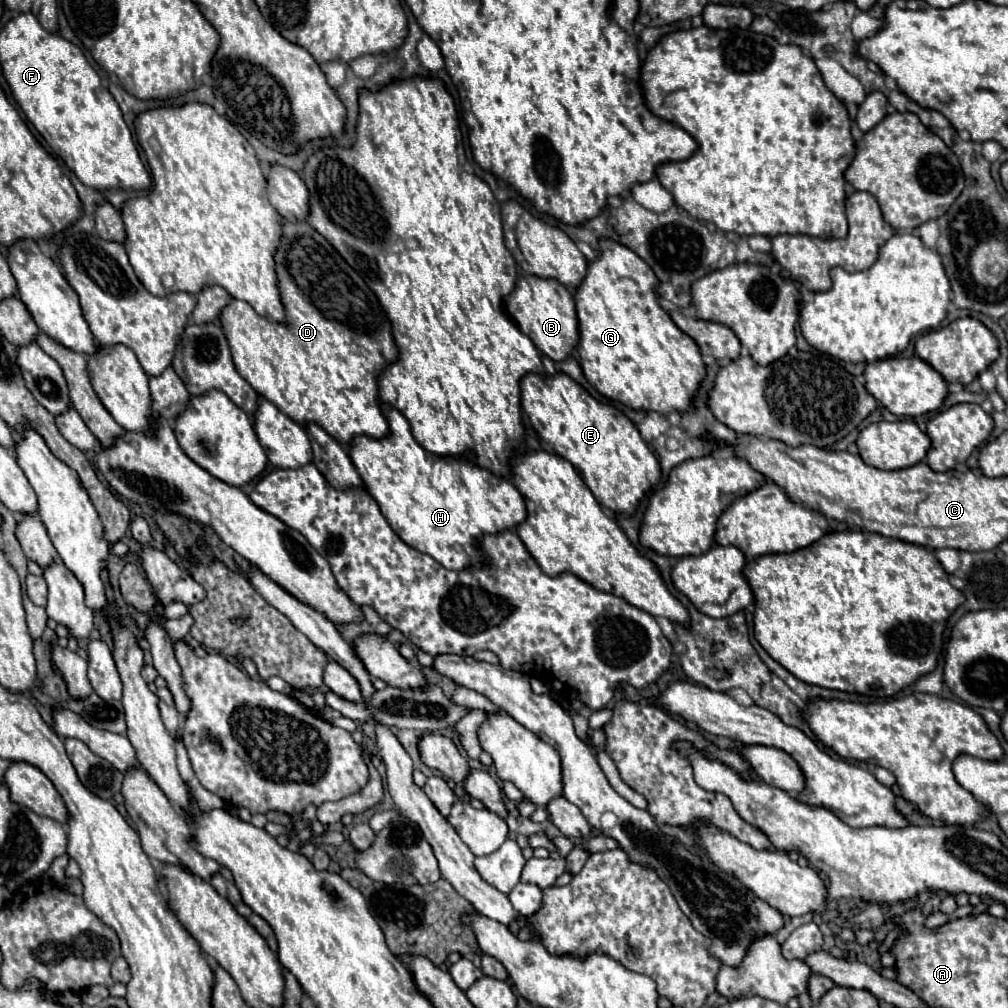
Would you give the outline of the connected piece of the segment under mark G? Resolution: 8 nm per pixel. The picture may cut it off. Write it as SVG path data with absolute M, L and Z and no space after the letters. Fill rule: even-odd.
M602 241L602 245L598 245L598 257L588 261L588 271L586 271L586 277L582 279L582 283L576 287L574 291L574 301L576 301L576 315L578 315L578 331L580 331L580 339L578 339L578 357L580 357L580 365L582 365L582 371L586 375L586 379L590 381L590 385L596 387L596 391L612 401L620 401L624 403L626 407L632 407L632 409L642 409L642 411L658 411L658 413L670 413L670 411L678 411L678 413L686 413L690 409L690 401L692 401L692 395L696 393L698 389L698 383L702 381L704 377L704 363L702 363L702 355L700 355L700 349L698 345L694 343L692 337L688 337L684 331L680 331L676 327L676 323L672 321L672 317L660 307L660 301L658 301L658 281L654 281L654 273L650 273L650 267L632 251L632 249L626 249L626 245L614 245L614 241Z

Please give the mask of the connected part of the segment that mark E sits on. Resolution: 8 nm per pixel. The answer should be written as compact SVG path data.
M528 373L520 381L520 389L522 389L522 409L526 411L532 427L560 457L564 457L576 467L578 475L586 481L596 501L612 509L614 513L632 513L638 501L644 497L644 493L660 479L658 459L648 449L646 441L640 437L636 425L614 405L600 403L598 399L594 399L580 383L576 383L566 373L556 375Z

